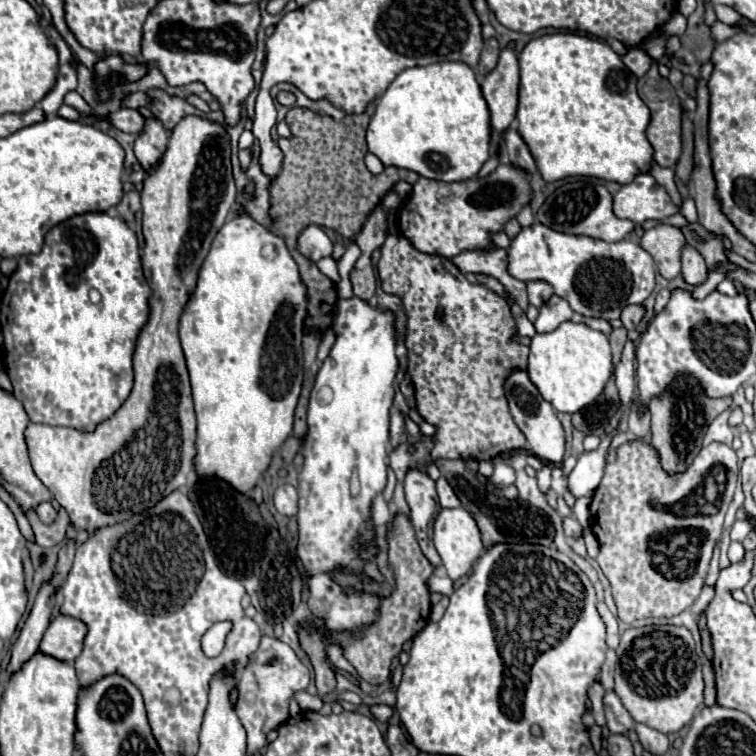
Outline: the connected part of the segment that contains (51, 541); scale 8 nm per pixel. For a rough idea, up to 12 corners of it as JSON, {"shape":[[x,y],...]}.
{"shape":[[63,507],[54,523],[46,525],[34,509],[26,517],[34,529],[36,543],[54,547],[64,541],[70,525]]}

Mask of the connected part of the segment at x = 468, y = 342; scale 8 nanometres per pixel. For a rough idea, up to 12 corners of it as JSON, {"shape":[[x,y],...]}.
{"shape":[[402,235],[380,283],[408,313],[432,461],[522,449],[508,303]]}

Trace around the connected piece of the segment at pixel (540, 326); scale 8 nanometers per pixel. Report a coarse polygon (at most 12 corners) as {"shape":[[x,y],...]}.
{"shape":[[552,295],[534,323],[538,333],[572,321],[570,305]]}

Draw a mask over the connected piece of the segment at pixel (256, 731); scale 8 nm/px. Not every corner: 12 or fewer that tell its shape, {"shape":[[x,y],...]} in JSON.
{"shape":[[262,637],[240,675],[236,713],[248,755],[282,725],[310,673]]}

